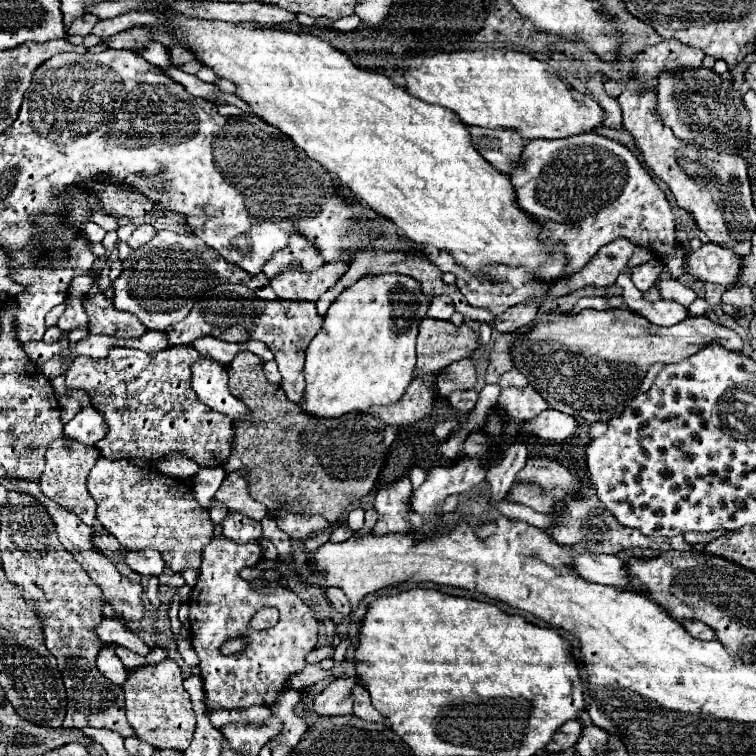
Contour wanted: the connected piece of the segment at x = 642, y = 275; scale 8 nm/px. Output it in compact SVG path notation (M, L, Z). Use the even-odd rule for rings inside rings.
M646 262L646 264L640 264L640 266L634 266L630 268L632 270L632 282L636 284L636 288L640 292L646 292L650 286L654 286L660 270L662 270L662 264L660 262Z

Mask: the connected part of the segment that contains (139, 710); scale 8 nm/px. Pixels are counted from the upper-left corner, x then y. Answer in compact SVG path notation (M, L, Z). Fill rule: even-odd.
M164 658L158 664L148 664L132 670L122 684L126 694L126 716L130 726L136 730L136 736L156 750L178 750L184 752L194 736L196 730L196 716L192 710L190 694L182 686L184 678L180 672L180 666Z

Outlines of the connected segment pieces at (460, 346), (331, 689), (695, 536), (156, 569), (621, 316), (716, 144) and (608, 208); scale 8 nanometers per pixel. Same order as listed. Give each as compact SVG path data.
M424 318L418 332L418 364L416 376L440 372L444 366L472 356L478 348L478 334L466 324L452 324L450 320Z
M358 676L352 678L336 678L332 680L316 698L312 708L322 716L334 714L352 714L352 688L358 684Z
M720 528L720 530L712 530L712 532L686 532L684 533L684 539L688 540L690 544L708 544L708 542L712 542L714 538L718 538L720 534L724 534L726 530L724 528Z
M128 550L126 560L128 560L128 566L142 576L156 576L158 578L166 568L160 552L156 552L156 550L140 550L140 552Z
M586 308L574 316L570 312L544 312L540 322L514 340L510 354L514 368L528 378L550 408L594 424L608 422L624 412L640 392L640 384L652 364L682 362L712 342L736 352L744 348L734 330L706 316L688 316L680 324L664 328L628 308Z
M704 66L664 70L658 76L656 98L656 112L662 116L664 126L672 128L674 136L684 144L726 154L742 154L746 150L750 116L742 92L736 90L732 80L726 80Z
M594 132L564 140L530 140L524 148L524 168L512 172L510 180L516 188L518 204L544 222L546 228L540 238L548 248L556 242L566 244L566 256L570 260L566 276L582 270L600 246L622 236L654 254L662 254L656 252L654 242L668 244L670 248L674 244L668 270L672 278L684 274L682 258L686 250L674 236L670 202L638 158L620 142Z

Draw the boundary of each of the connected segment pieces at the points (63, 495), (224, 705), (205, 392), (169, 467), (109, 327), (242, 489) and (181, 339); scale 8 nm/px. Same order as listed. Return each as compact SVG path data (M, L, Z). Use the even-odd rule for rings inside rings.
M64 436L48 446L46 468L44 468L44 474L40 480L40 488L42 488L44 496L48 496L56 504L60 504L64 510L76 514L88 526L92 526L96 522L96 508L98 506L86 488L86 476L92 470L92 466L96 464L98 456L100 456L98 448L84 446L84 444L80 444L76 440L68 440Z
M214 538L202 552L202 566L196 586L190 592L188 604L190 604L190 630L192 630L192 646L194 652L200 658L200 676L204 684L204 704L206 704L206 716L210 718L216 710L232 710L232 708L250 708L250 706L274 706L280 696L288 690L290 678L298 674L306 666L306 654L316 648L316 634L318 634L318 618L314 614L314 608L310 608L294 590L282 586L282 584L268 584L262 588L252 588L250 580L244 580L240 576L242 568L258 566L264 562L264 552L260 544L232 544L226 538ZM264 606L274 606L280 610L280 620L274 628L268 630L254 630L250 628L250 618ZM236 636L246 636L248 646L238 652L224 656L220 652L220 646L226 640L232 640Z
M201 356L193 364L192 390L196 392L202 404L206 404L208 408L220 414L226 414L234 422L250 418L246 404L228 392L226 368L220 368L218 362Z
M174 454L172 458L166 458L166 460L160 460L158 466L156 466L162 474L168 474L172 478L192 478L200 466L196 462L192 462L190 458L186 456L180 456L180 454Z
M94 272L94 284L90 292L82 298L84 310L90 318L90 332L92 334L108 334L116 338L140 338L148 332L148 328L130 312L116 310L112 300L106 298L106 294L98 286L100 274Z
M234 470L226 474L222 486L216 492L216 500L222 502L230 512L238 512L260 522L268 514L268 508L258 506L258 502L250 496L248 478L244 478L244 474L244 470Z
M220 284L214 290L210 290L204 298L196 302L196 306L190 310L190 314L178 322L172 324L172 328L166 328L166 334L170 338L172 346L178 344L192 344L196 338L212 334L226 342L248 342L248 340L260 340L264 342L278 362L278 370L282 374L282 388L286 392L286 398L294 404L304 402L304 350L310 344L310 340L320 330L322 316L316 312L314 302L292 302L292 300L260 300L250 288L242 284Z

